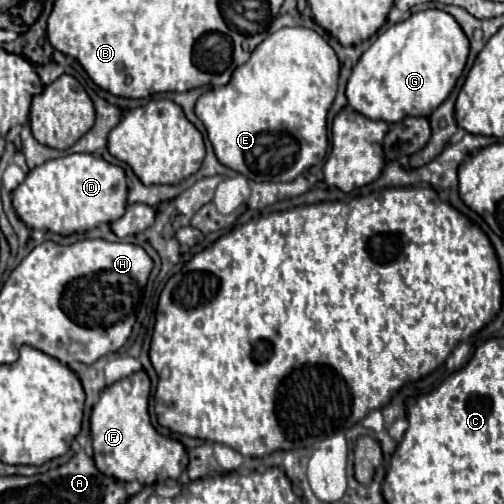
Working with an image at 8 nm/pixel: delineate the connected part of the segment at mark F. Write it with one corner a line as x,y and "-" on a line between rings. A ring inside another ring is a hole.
139,370
127,378
117,380
115,384
107,386
99,396
99,402
93,406
93,412
91,412
91,440
93,440
93,450
95,450
93,458
95,458
95,466
105,476
117,478
121,482
137,480
139,484
153,484
153,482
159,482
165,478
177,480
179,474
185,470
185,466
187,466
185,446
179,440
159,434
149,420
149,408
147,408
149,392
151,392
151,380
145,370

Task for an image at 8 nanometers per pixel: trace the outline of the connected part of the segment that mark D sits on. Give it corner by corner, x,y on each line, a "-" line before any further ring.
67,154
55,160
47,160
41,166
29,170
27,178
13,192
13,208
17,216
33,230
49,230
57,234
75,234
95,228
101,222
115,222
127,208
127,176
121,166
93,154

